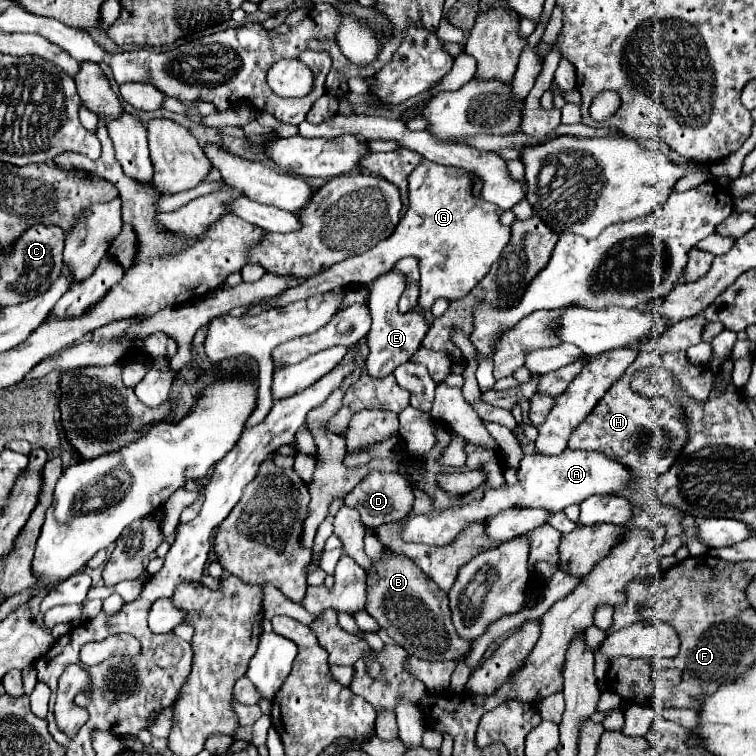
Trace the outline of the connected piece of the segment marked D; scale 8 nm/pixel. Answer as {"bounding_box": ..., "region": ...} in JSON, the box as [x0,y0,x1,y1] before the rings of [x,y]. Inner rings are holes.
{"bounding_box":[344,471,414,529],"region":[[[372,471],[370,475],[366,475],[366,479],[362,479],[362,483],[358,483],[358,487],[354,487],[354,491],[350,491],[344,497],[344,505],[356,509],[360,513],[360,521],[370,529],[406,517],[412,509],[412,503],[414,495],[410,483],[400,473],[382,473],[382,471]]]}

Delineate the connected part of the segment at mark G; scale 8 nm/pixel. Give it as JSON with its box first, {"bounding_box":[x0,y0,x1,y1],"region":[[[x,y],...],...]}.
{"bounding_box":[246,161,510,317],"region":[[[424,161],[410,173],[408,189],[410,189],[410,209],[400,219],[400,223],[396,225],[394,233],[388,239],[376,243],[372,249],[360,255],[348,257],[332,265],[328,271],[316,277],[308,277],[306,283],[286,291],[282,297],[264,301],[262,307],[254,305],[246,315],[252,317],[272,307],[282,307],[290,301],[306,299],[340,285],[350,285],[350,283],[364,285],[370,279],[382,275],[382,271],[390,271],[396,265],[396,261],[404,257],[416,257],[419,261],[418,305],[422,309],[432,309],[434,301],[440,297],[450,301],[466,297],[486,275],[490,265],[500,257],[502,249],[508,245],[510,227],[500,223],[498,207],[482,199],[480,195],[482,185],[478,183],[478,179],[474,179],[474,175],[466,175],[466,171],[454,171],[454,167],[442,167],[438,163]]]}

